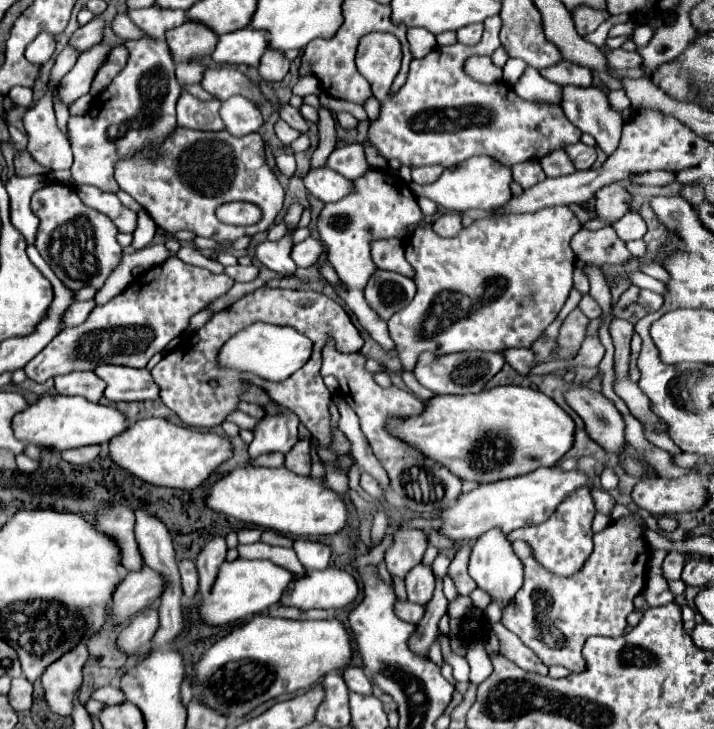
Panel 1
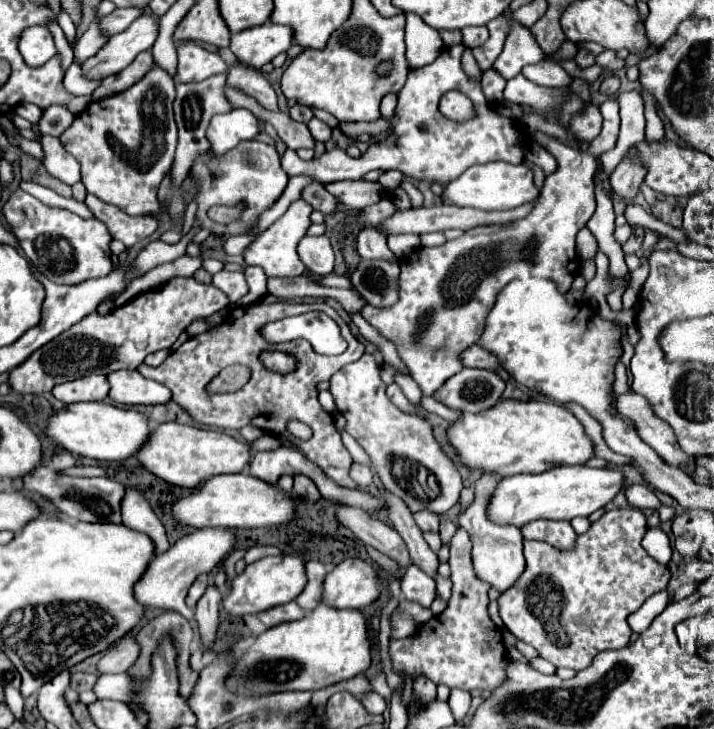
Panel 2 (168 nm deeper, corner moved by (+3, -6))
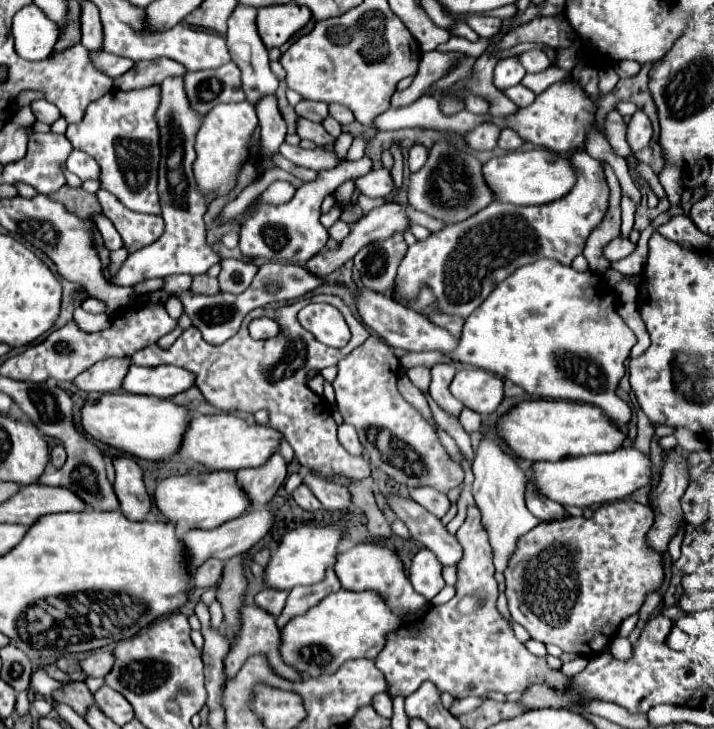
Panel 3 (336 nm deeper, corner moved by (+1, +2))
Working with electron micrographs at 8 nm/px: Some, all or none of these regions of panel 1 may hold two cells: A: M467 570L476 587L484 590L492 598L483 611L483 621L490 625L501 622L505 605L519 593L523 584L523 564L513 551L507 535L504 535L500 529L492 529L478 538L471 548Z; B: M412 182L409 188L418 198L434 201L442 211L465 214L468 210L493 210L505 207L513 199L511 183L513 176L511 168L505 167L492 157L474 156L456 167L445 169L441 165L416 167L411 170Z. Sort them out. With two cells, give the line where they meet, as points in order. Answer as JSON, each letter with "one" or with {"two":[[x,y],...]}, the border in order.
{"A":"one","B":{"two":[[445,169],[435,180],[429,183],[420,184],[412,182]]}}

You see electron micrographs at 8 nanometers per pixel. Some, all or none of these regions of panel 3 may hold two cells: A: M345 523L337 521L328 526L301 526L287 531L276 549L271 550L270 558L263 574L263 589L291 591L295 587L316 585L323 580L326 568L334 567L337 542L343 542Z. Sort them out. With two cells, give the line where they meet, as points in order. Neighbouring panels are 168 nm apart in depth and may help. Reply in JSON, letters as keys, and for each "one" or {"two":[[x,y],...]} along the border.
{"A":"one"}

